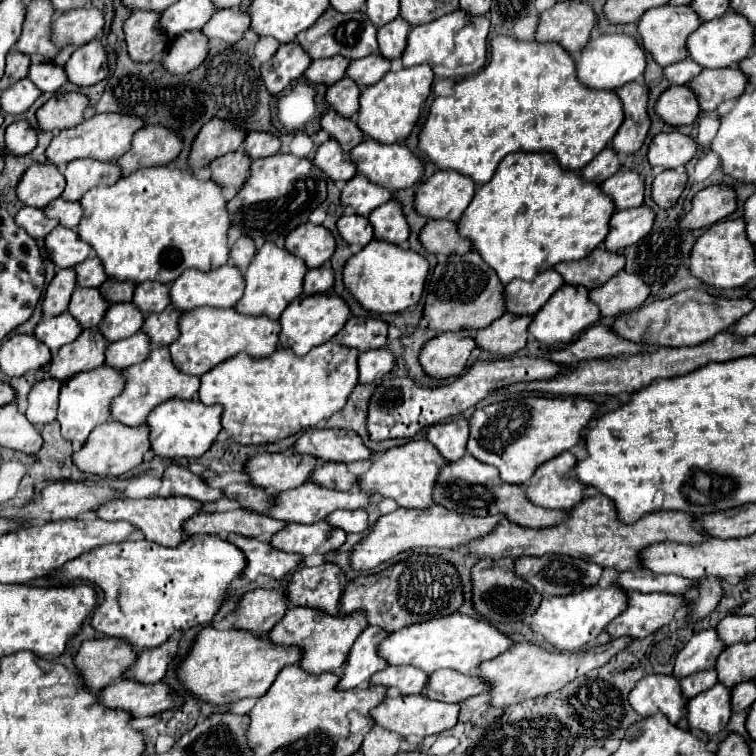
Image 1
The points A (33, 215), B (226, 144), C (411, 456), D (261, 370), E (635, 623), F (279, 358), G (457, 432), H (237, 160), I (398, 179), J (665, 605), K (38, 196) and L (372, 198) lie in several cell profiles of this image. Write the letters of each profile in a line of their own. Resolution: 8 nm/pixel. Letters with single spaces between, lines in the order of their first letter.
A
B
C
D F
E J
G
H
I
K
L

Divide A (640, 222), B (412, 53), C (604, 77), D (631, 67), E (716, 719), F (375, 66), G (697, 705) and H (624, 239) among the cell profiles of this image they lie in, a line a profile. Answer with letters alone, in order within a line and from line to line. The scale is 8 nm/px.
A H
B
C D
E G
F

